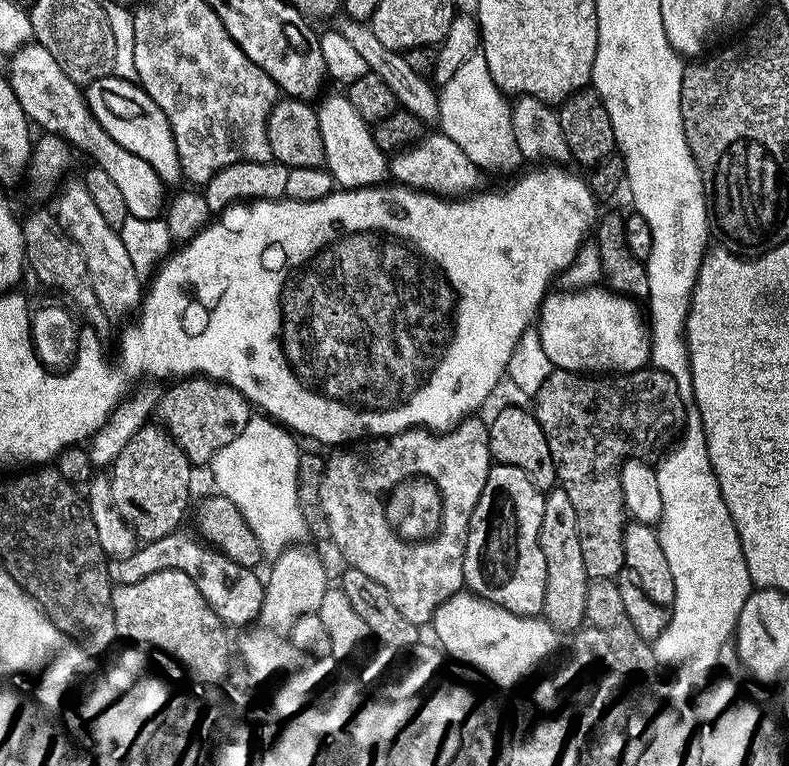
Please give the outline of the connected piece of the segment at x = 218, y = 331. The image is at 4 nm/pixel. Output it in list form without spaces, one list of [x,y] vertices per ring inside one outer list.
[[[540,166],[537,172],[528,172],[525,176],[517,175],[512,185],[505,192],[484,192],[477,191],[475,194],[465,195],[463,198],[445,198],[439,194],[417,190],[411,186],[405,186],[400,182],[392,182],[387,186],[371,186],[368,188],[345,188],[343,190],[333,190],[328,196],[321,197],[320,200],[292,200],[281,198],[278,200],[253,200],[251,202],[237,202],[227,205],[219,213],[220,220],[213,219],[196,233],[192,239],[181,243],[179,246],[157,267],[150,283],[147,285],[143,301],[138,309],[140,321],[132,324],[124,332],[120,344],[124,347],[124,372],[128,376],[140,376],[144,378],[154,378],[160,372],[170,372],[174,378],[193,377],[203,374],[213,380],[225,381],[240,391],[245,398],[255,406],[265,417],[269,417],[277,424],[283,425],[293,433],[301,437],[313,436],[320,444],[336,444],[332,446],[344,446],[349,442],[359,442],[365,438],[374,436],[393,436],[399,432],[405,432],[407,428],[427,428],[446,432],[450,428],[455,428],[461,420],[471,417],[475,408],[480,408],[488,400],[488,395],[496,388],[496,383],[505,379],[510,354],[514,346],[518,346],[518,338],[537,319],[540,311],[540,303],[543,302],[546,293],[549,291],[548,283],[555,281],[565,269],[569,269],[572,261],[579,252],[579,248],[585,244],[586,237],[593,231],[594,225],[598,220],[598,201],[594,193],[589,188],[589,181],[582,175],[575,176],[572,172],[567,172],[564,166]]]

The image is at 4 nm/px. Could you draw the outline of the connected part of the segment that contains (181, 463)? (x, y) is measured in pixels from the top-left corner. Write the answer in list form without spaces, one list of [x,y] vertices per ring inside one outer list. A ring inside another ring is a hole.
[[[149,422],[122,446],[122,454],[110,468],[110,479],[112,481],[112,493],[118,506],[118,510],[129,526],[136,531],[141,541],[149,542],[162,539],[166,535],[177,531],[184,520],[184,515],[189,515],[188,499],[192,496],[192,471],[194,465],[188,460],[187,455],[180,449],[175,438],[167,430],[156,422]]]

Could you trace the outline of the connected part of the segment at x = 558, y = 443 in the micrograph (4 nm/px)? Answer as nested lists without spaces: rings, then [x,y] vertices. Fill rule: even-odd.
[[[645,366],[639,372],[623,374],[585,374],[557,368],[548,375],[546,382],[542,382],[542,390],[536,392],[534,415],[549,442],[559,487],[570,494],[574,515],[578,517],[578,543],[582,545],[582,562],[589,581],[610,580],[619,577],[622,570],[626,509],[620,485],[622,456],[616,453],[616,435],[620,432],[624,412],[631,408],[645,410],[656,403],[657,397],[676,393],[676,384],[671,377],[651,366]]]

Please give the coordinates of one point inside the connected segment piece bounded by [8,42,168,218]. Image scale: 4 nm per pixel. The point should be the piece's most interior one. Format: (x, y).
(51, 100)

